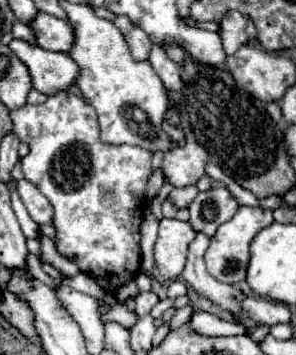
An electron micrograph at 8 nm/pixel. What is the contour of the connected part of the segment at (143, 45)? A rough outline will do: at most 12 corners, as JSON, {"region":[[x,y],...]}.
{"region":[[126,16],[114,24],[124,34],[134,60],[146,60],[152,44]]}

